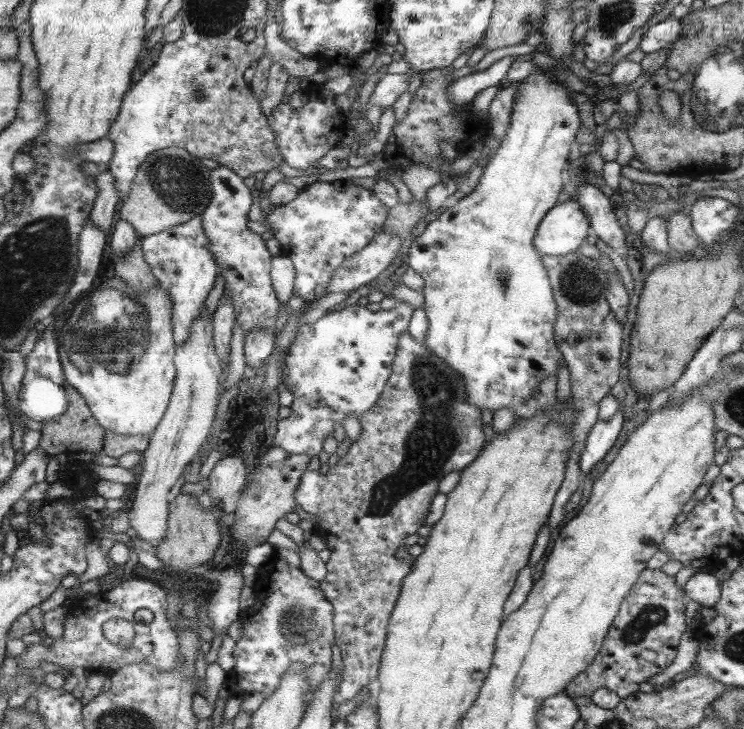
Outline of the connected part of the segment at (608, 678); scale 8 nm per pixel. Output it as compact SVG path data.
M650 569L644 571L644 577L640 578L642 586L648 590L648 586L652 584L652 592L660 592L660 594L636 594L631 592L626 600L619 607L619 615L615 619L615 623L611 626L610 632L604 641L603 648L600 649L599 656L592 662L590 668L580 673L571 684L567 686L566 694L572 698L580 695L591 698L592 693L599 688L606 687L608 690L615 692L621 699L630 697L631 694L639 692L639 686L642 682L646 682L648 678L664 672L666 667L674 661L676 650L678 650L678 640L680 636L688 630L686 628L686 616L684 616L684 594L680 592L680 588L674 582L674 576L662 574L662 572L650 572Z

